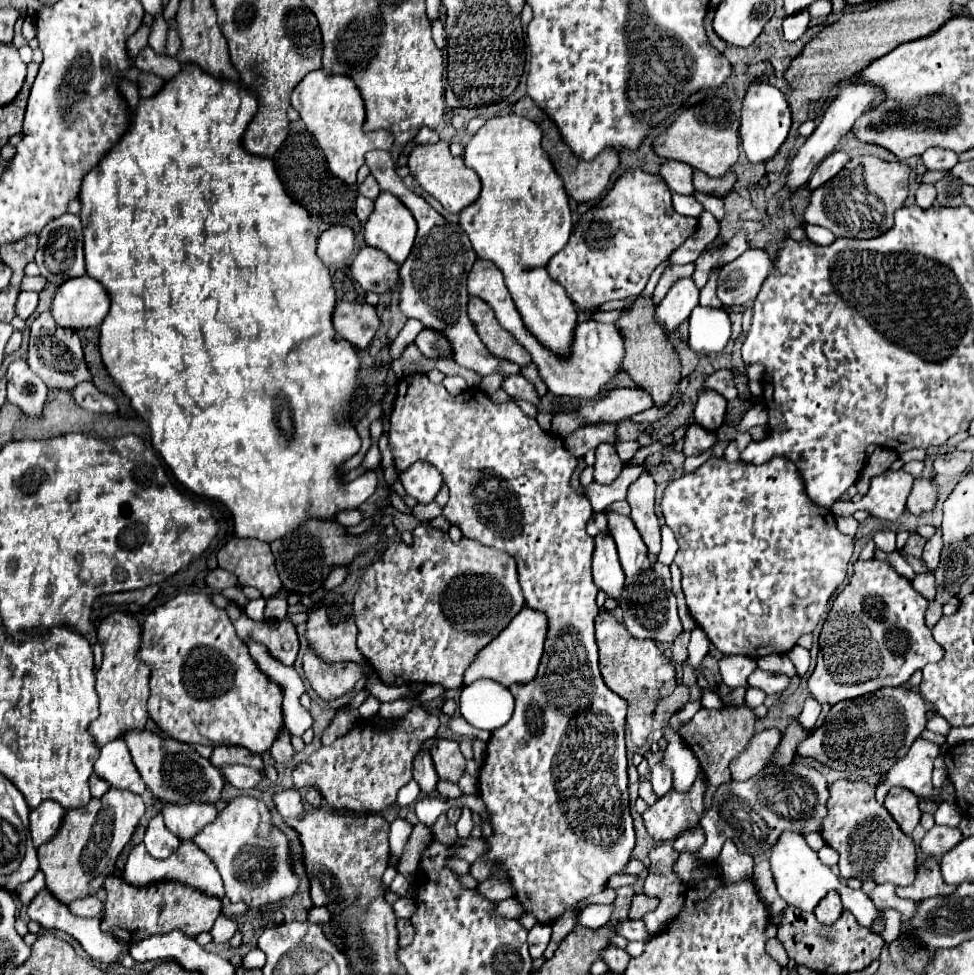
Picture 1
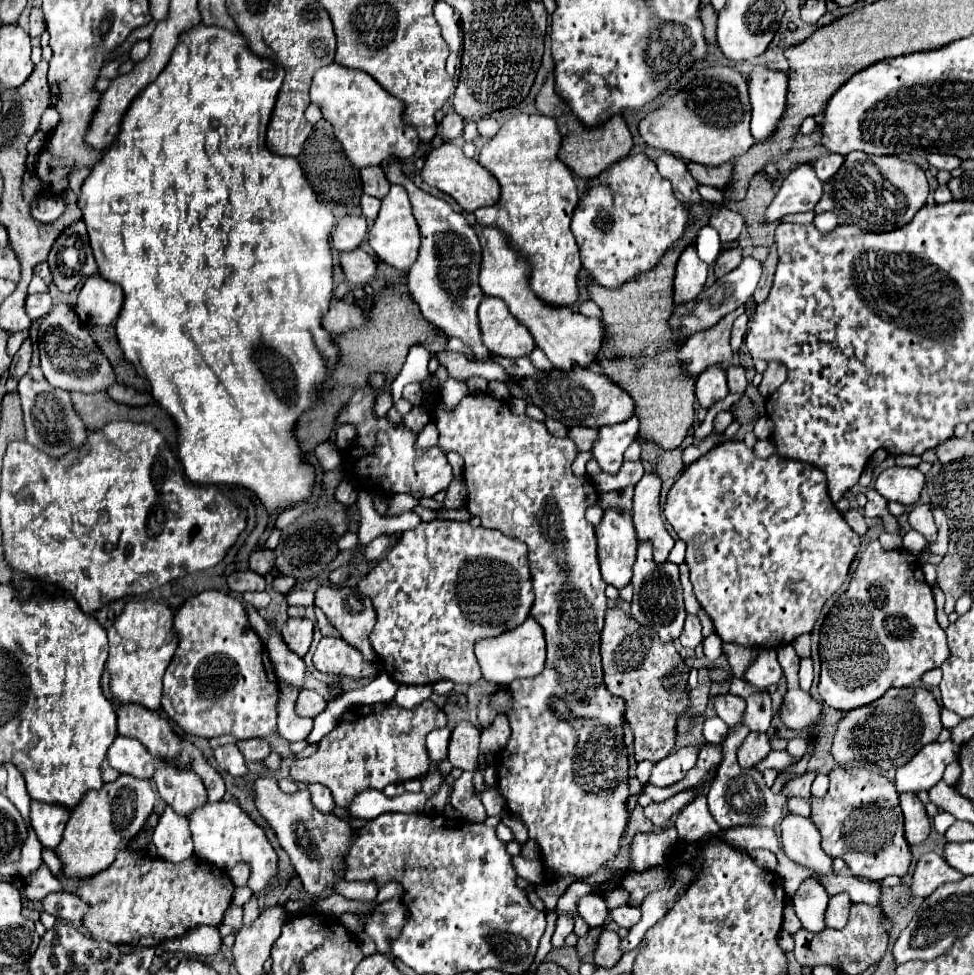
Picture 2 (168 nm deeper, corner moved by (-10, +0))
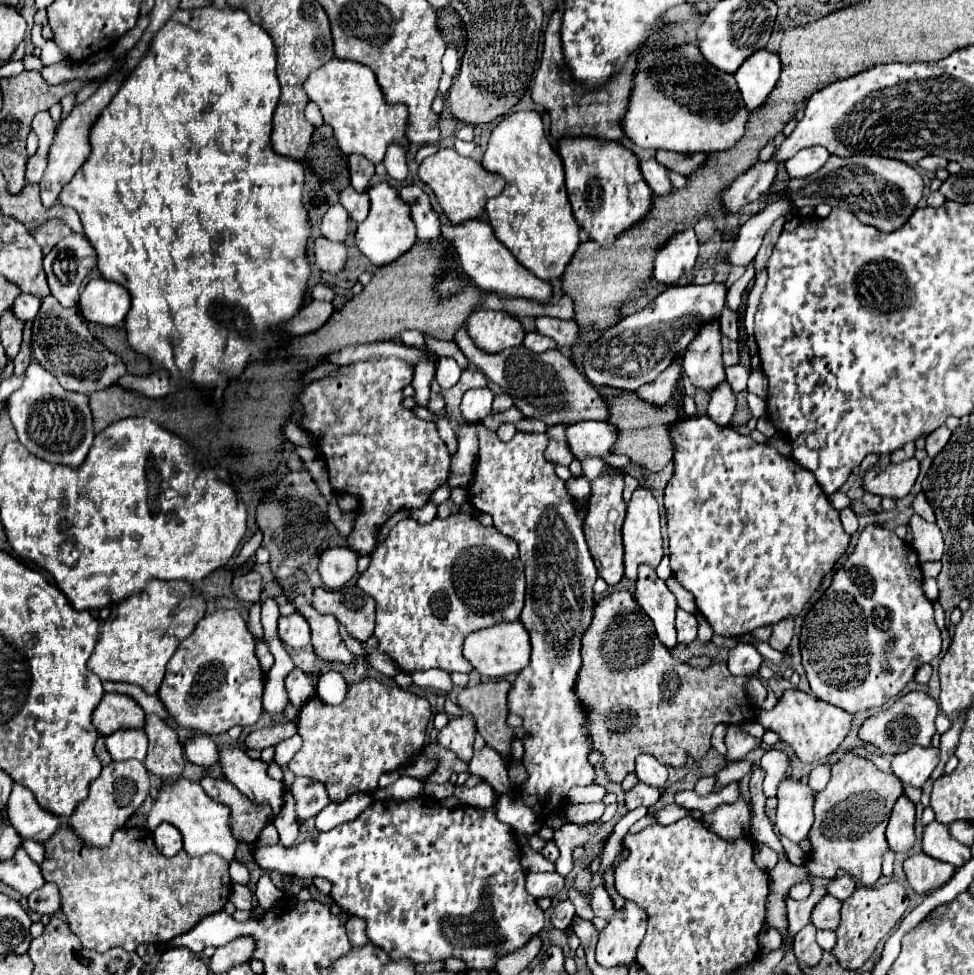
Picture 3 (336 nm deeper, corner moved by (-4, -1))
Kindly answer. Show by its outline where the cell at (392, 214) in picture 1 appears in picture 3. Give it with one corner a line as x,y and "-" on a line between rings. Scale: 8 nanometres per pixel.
379,182
373,184
367,194
371,198
371,210
369,216
359,224
355,232
355,240
357,240
357,248
371,260
371,264
385,266
395,258
403,256
415,244
415,226
409,214
409,206
401,202
393,186
389,186
387,182

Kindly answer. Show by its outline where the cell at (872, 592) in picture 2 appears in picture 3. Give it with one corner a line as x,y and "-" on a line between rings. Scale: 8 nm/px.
865,526
853,554
805,616
801,654
813,694
849,714
883,706
913,680
921,664
941,654
941,634
923,592
919,558
893,530

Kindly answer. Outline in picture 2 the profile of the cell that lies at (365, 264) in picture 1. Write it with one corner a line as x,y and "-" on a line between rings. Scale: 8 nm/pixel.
363,249
341,253
339,263
347,281
353,285
365,285
377,273
377,263

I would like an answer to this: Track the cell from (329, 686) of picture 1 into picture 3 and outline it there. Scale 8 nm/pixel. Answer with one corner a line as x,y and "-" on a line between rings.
297,592
291,594
295,598
295,606
307,618
311,626
311,644
315,654
325,662
341,662
353,664
355,656
345,648
339,636
339,622
331,614
319,614
303,596

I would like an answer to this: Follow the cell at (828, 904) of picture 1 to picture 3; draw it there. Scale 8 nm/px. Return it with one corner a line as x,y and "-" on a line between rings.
825,896
821,902
815,904
811,920
817,928
837,930
839,920
841,920
841,902
833,896

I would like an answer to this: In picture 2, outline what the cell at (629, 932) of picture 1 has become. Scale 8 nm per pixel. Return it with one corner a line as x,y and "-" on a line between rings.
619,905
619,907
611,909
609,915
619,927
627,927
627,929
631,925
635,925
635,921
639,921
639,909
631,907
631,905

